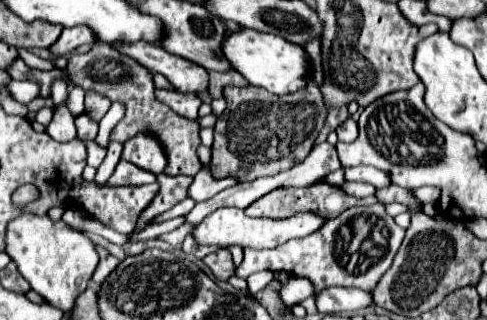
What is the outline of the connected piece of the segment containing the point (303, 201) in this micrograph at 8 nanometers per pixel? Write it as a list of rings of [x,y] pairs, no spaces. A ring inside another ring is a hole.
[[[323,179],[313,183],[311,187],[289,187],[289,189],[273,189],[271,193],[263,195],[261,199],[257,199],[255,203],[251,203],[245,213],[249,217],[267,217],[267,219],[287,219],[287,217],[293,217],[295,213],[305,213],[305,211],[311,211],[311,213],[317,213],[325,219],[333,219],[337,217],[339,213],[343,213],[345,209],[349,207],[357,207],[357,205],[373,205],[373,203],[379,203],[379,199],[373,195],[373,197],[365,197],[365,199],[357,199],[357,197],[351,197],[347,195],[341,187],[335,187],[335,185],[329,185],[325,183]]]

